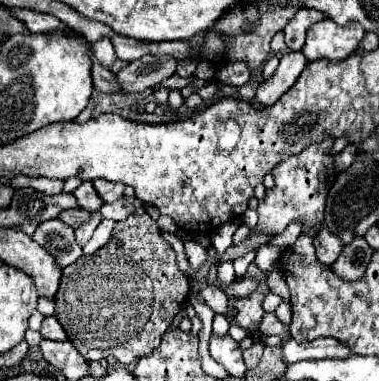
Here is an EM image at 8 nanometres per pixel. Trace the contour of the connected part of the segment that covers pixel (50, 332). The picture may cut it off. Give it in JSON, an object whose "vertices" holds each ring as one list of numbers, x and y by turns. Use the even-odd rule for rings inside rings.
{"vertices":[[46,317,44,323,42,323,40,333,42,333,44,339,52,339,52,341,64,341,66,339,66,333,64,333,64,329,58,323,56,317]]}

